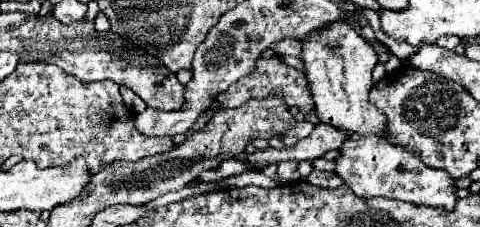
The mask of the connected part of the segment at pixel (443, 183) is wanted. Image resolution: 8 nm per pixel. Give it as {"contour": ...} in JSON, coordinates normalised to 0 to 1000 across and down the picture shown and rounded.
{"contour":[[[727,93],[685,101],[673,137],[635,172],[627,260],[640,304],[640,366],[669,542],[685,542],[731,595],[710,648],[698,762],[715,780],[719,815],[731,824],[744,868],[806,868],[860,903],[923,912],[931,930],[948,912],[952,824],[931,753],[890,736],[869,683],[819,648],[794,604],[802,577],[802,498],[769,454],[765,427],[777,383],[773,313],[785,286],[785,233]]]}

